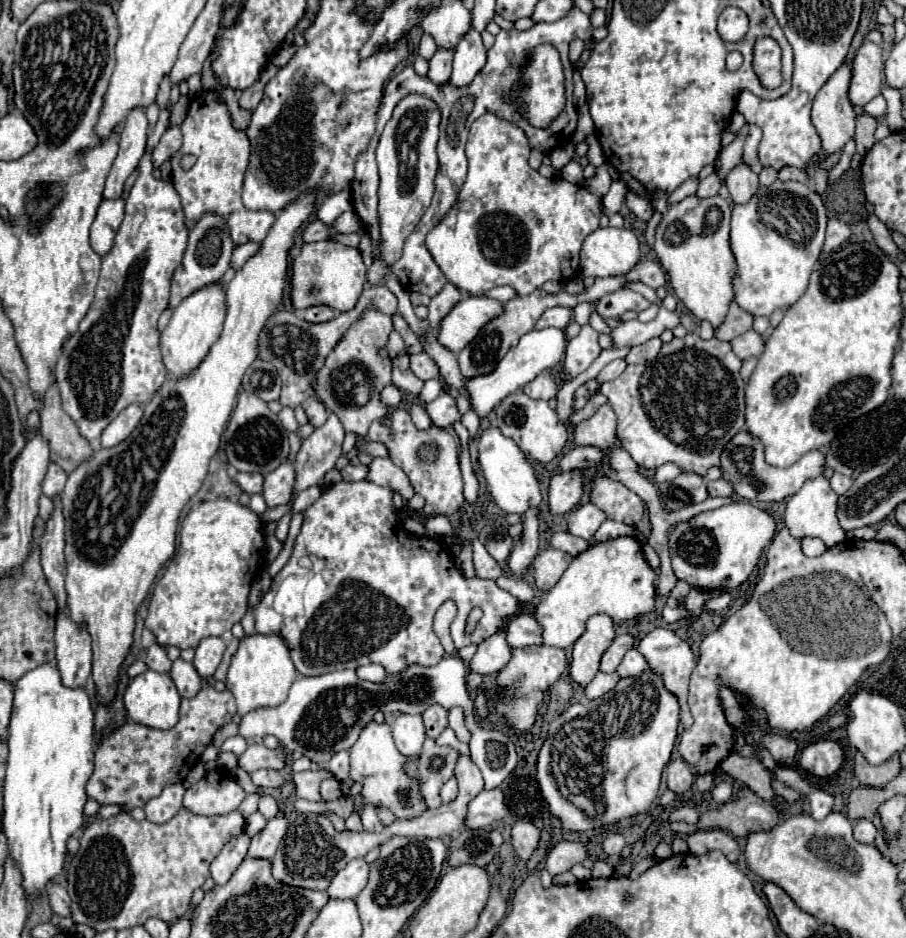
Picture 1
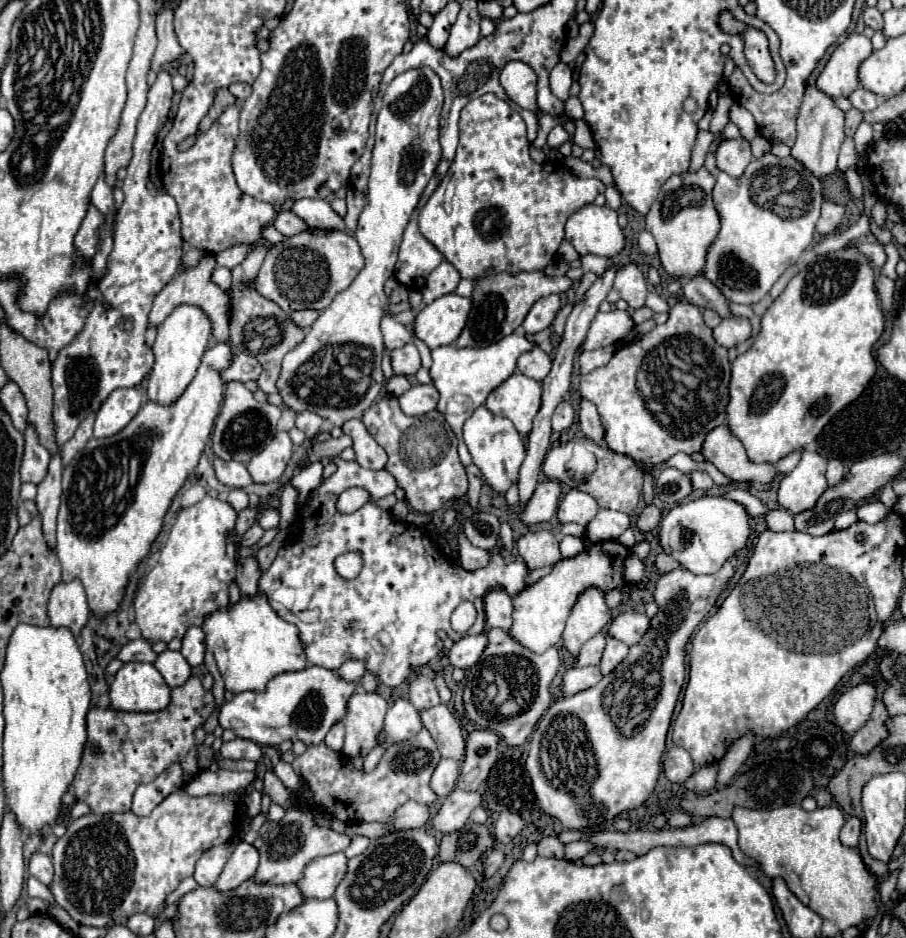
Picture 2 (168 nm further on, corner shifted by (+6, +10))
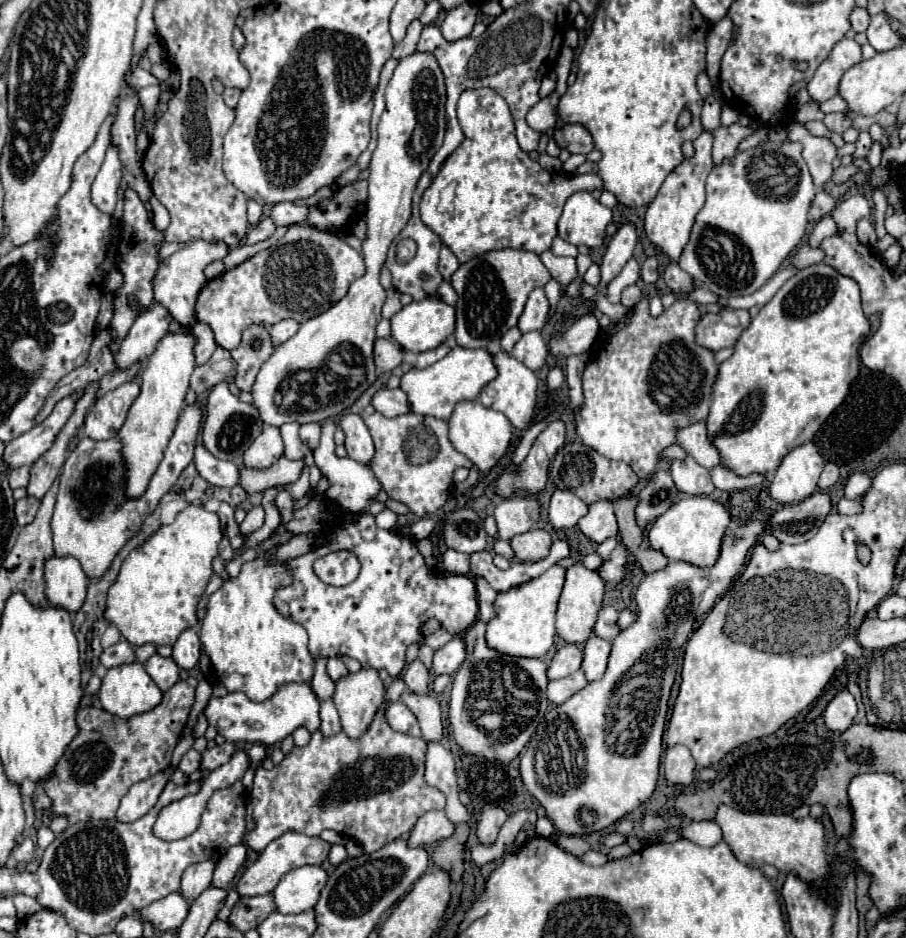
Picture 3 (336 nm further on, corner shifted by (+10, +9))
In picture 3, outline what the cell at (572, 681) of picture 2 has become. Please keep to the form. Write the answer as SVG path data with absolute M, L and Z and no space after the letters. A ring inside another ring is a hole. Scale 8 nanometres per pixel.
M581 669L577 673L571 673L569 677L557 679L557 681L549 681L549 689L547 689L547 697L551 703L561 705L563 701L567 701L573 693L577 693L579 689L583 689L589 681L585 681L585 673L581 673Z

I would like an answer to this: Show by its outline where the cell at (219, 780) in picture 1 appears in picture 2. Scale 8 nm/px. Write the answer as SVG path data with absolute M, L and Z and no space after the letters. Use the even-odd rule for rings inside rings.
M203 770L183 788L191 796L205 796L205 794L231 794L243 790L255 780L253 772L231 772L231 770Z

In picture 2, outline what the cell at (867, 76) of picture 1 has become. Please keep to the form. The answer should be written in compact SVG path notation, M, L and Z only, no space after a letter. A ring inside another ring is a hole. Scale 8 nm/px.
M849 34L843 44L835 48L827 66L819 74L815 86L831 96L849 96L857 84L857 68L873 52L871 40L865 34Z

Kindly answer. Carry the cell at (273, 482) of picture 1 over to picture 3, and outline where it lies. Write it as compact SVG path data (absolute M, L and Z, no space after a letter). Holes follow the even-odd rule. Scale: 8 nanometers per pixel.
M265 425L263 433L253 441L245 453L247 469L269 469L283 455L283 441L277 427Z

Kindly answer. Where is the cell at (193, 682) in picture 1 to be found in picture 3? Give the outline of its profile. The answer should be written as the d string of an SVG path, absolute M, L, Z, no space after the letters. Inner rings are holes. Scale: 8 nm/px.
M155 653L145 661L145 669L161 691L171 689L179 681L179 667L171 657L161 657Z

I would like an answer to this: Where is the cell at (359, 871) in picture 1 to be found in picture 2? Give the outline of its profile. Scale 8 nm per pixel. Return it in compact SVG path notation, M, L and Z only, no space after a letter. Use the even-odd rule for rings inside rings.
M343 852L317 858L305 866L303 876L297 882L297 888L301 890L305 900L331 898L337 884L345 876L345 868L347 868L347 856Z

